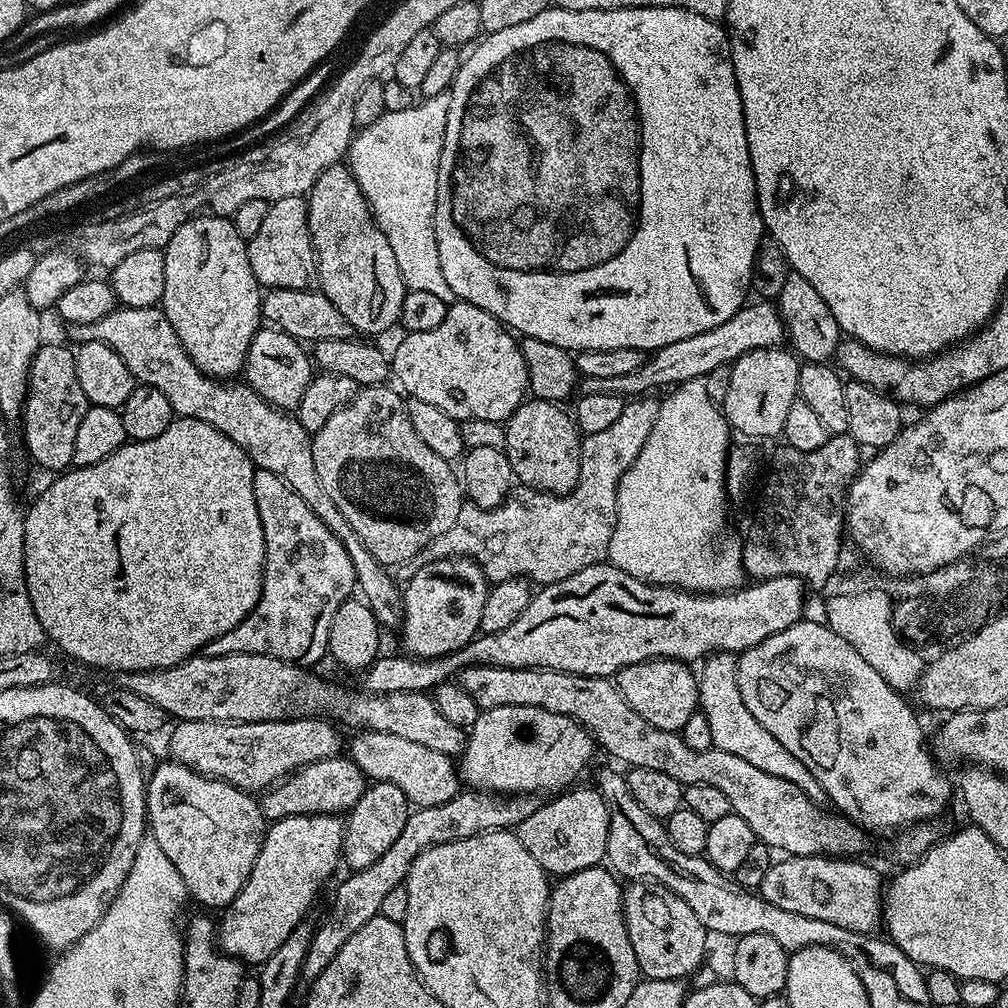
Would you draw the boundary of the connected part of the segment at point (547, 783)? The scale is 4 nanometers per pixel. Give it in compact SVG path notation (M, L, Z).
M494 706L493 708L483 709L479 715L480 717L472 724L472 732L470 728L467 733L464 751L458 760L458 771L463 783L469 789L495 792L497 794L556 794L569 786L575 785L579 781L576 779L579 778L580 771L592 760L592 748L594 749L592 734L585 730L578 721L566 714L554 714L550 710L542 710L538 706Z

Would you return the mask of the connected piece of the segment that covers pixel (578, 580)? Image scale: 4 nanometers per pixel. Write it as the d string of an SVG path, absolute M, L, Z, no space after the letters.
M610 562L598 563L592 566L586 566L584 570L571 574L568 578L553 584L543 585L533 595L531 602L526 606L526 610L522 610L522 614L518 614L518 619L511 626L506 626L506 630L498 630L497 632L486 632L477 634L470 642L466 642L466 646L462 646L458 650L454 650L445 656L435 656L429 660L421 660L413 658L407 654L399 654L400 656L381 655L377 660L368 667L363 673L363 687L369 692L377 692L378 694L394 694L395 692L426 692L431 693L432 688L439 686L443 680L455 677L466 668L473 668L475 664L489 664L495 668L549 668L550 670L558 670L559 672L569 672L570 674L578 674L579 676L603 676L605 678L615 677L616 673L621 672L626 666L634 666L638 662L646 662L647 660L682 660L685 662L703 661L717 650L725 652L742 653L748 648L758 646L758 642L762 642L766 638L770 638L774 634L778 634L782 630L786 630L790 626L794 626L802 618L800 612L804 608L804 592L806 593L806 584L803 580L794 576L772 577L769 580L761 580L759 582L749 583L743 588L738 588L734 592L717 592L715 594L697 594L695 592L685 592L683 588L670 588L666 584L651 584L650 582L642 582L638 578L630 578L630 574L626 574L622 570L618 570Z

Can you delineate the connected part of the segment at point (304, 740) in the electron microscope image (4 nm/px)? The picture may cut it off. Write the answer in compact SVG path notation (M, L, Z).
M285 718L283 720L259 720L249 724L237 724L227 720L182 720L172 732L172 756L177 764L184 764L203 776L230 782L253 794L263 793L285 776L299 770L303 764L325 760L341 751L337 725L324 718Z

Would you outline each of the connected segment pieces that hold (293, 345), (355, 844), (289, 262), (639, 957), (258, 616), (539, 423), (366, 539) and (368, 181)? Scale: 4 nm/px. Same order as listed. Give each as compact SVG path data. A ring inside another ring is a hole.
M271 326L261 327L250 342L250 350L246 354L243 379L266 402L276 408L294 410L298 402L302 402L302 393L310 386L314 375L314 364L304 353L305 345L290 334Z
M390 782L369 783L365 787L362 798L358 798L358 802L346 816L343 863L345 865L348 863L349 869L352 870L374 866L374 862L378 862L378 858L382 858L382 854L390 850L398 834L402 834L402 826L406 826L409 811L410 805L406 794L402 794L398 786Z
M305 197L282 198L269 203L258 234L247 241L250 270L265 288L306 288L313 283L316 251L308 233L308 201Z
M632 882L623 889L624 893L624 925L630 938L630 946L634 946L636 961L640 967L641 977L649 980L684 980L704 960L704 947L708 944L710 933L698 922L698 914L682 902L669 890L652 882Z
M256 468L254 474L254 502L258 506L258 518L262 518L262 534L264 535L264 585L260 591L254 610L234 630L222 634L222 638L214 638L214 642L202 649L206 656L225 656L239 652L266 654L279 660L287 660L290 664L316 666L320 659L328 656L328 631L334 614L338 614L338 606L346 602L357 591L356 571L350 562L350 554L346 554L346 546L336 535L314 514L278 474L270 474L270 470Z
M525 399L504 424L504 452L513 477L523 487L564 496L580 483L580 442L582 433L575 419L563 412L559 403L550 400Z
M384 384L361 387L360 393L349 404L342 406L342 410L338 410L338 414L332 415L326 421L326 426L322 426L322 430L314 433L312 449L314 450L314 470L318 470L318 478L322 481L326 494L330 494L334 506L338 506L338 510L342 510L342 518L346 518L346 522L350 522L350 526L354 526L354 534L358 534L358 538L364 543L366 550L370 550L370 554L374 554L374 558L378 558L380 564L399 566L417 556L427 544L434 538L438 538L438 534L450 530L454 518L458 518L458 510L466 503L466 496L462 491L462 484L457 473L456 476L452 473L453 465L449 461L438 458L438 454L434 454L434 450L430 450L430 446L426 446L426 442L422 442L422 438L418 438L418 433L414 431L414 426L410 422L405 397L395 387L392 387L393 389L388 387Z
M450 91L423 97L406 110L384 111L378 122L353 135L346 164L372 208L376 225L394 250L405 289L434 294L450 305L457 298L442 274L436 241L438 162L446 138L446 114L450 114Z

